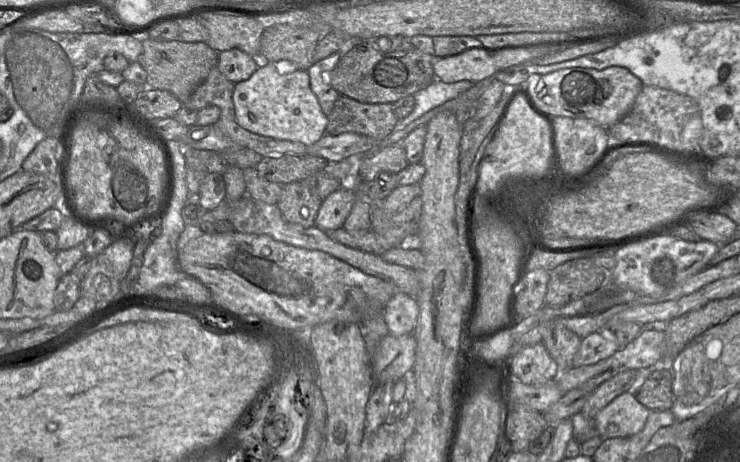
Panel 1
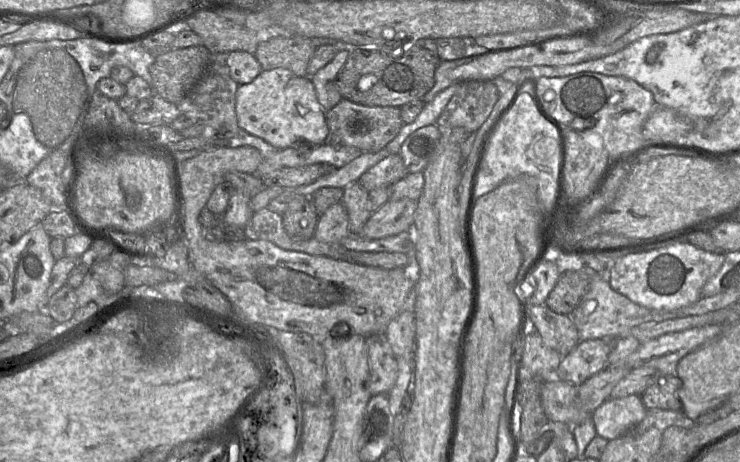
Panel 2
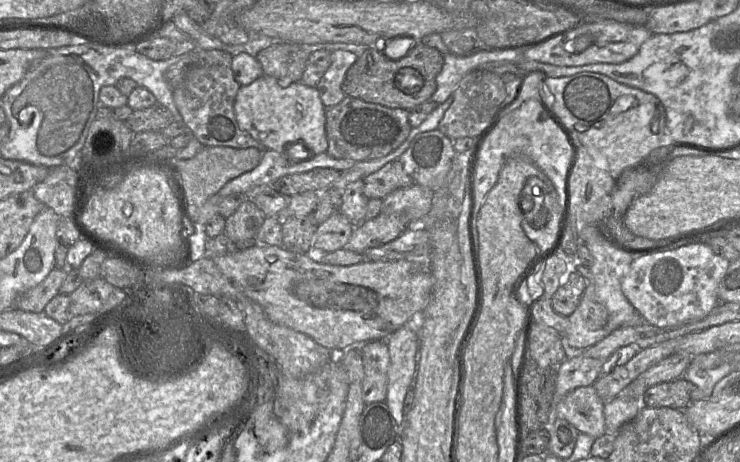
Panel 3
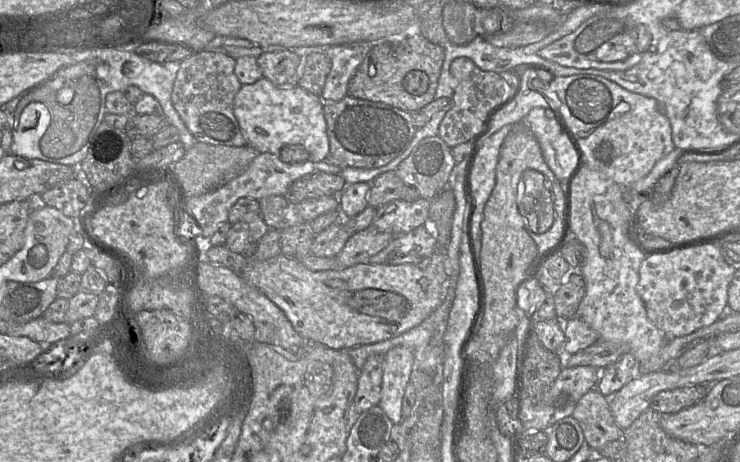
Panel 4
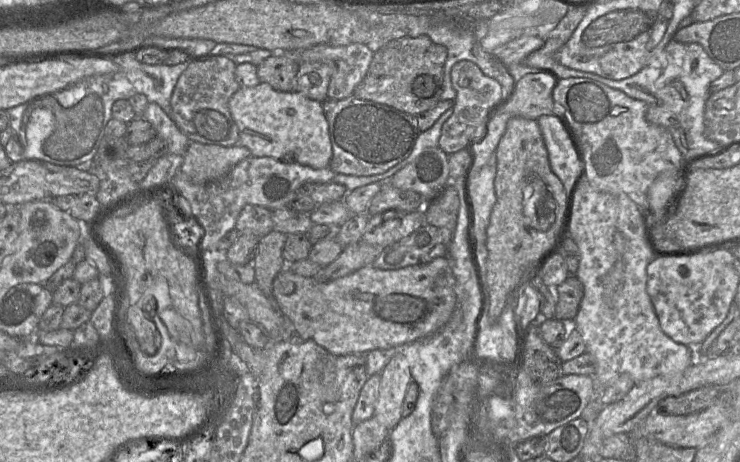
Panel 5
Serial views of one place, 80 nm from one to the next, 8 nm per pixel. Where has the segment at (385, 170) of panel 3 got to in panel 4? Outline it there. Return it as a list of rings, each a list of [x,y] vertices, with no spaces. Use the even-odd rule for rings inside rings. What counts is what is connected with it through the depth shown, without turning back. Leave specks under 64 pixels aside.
[[[391,170],[379,175],[370,183],[367,203],[377,209],[394,200],[413,202],[420,197],[419,192],[414,187],[406,184],[396,171]]]

